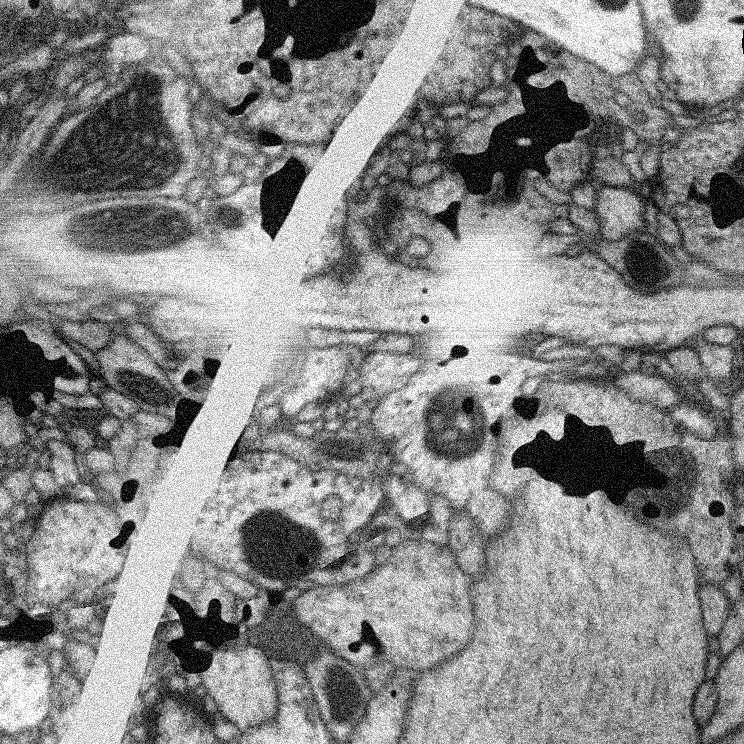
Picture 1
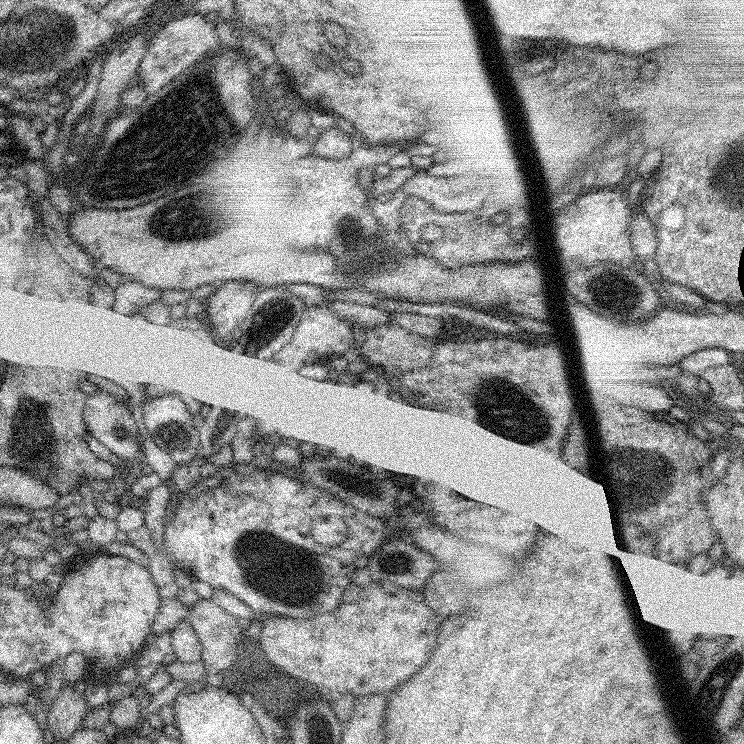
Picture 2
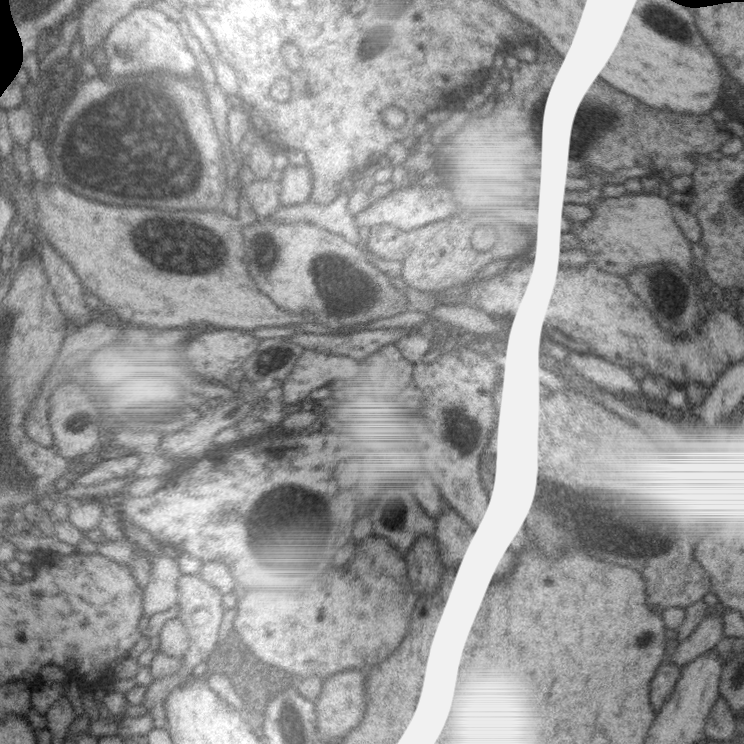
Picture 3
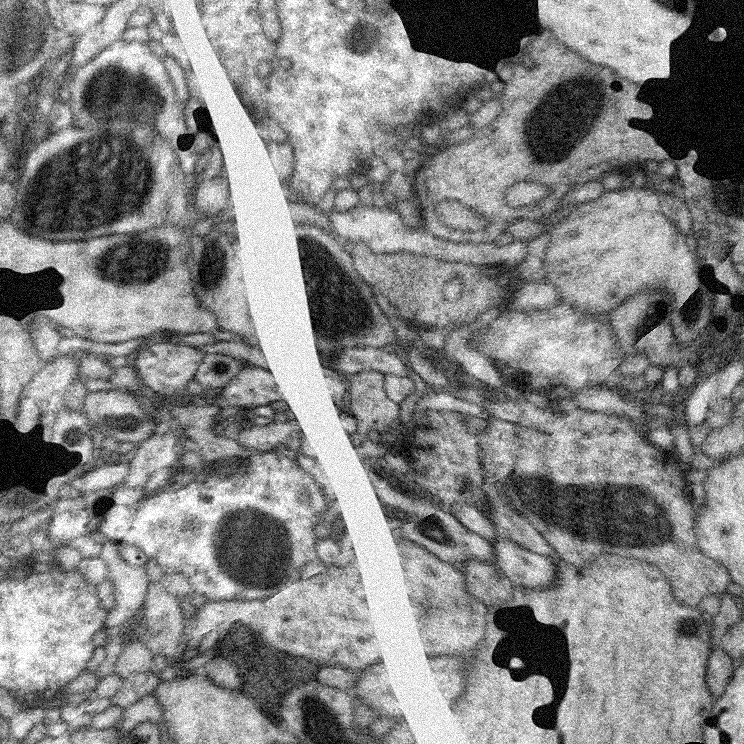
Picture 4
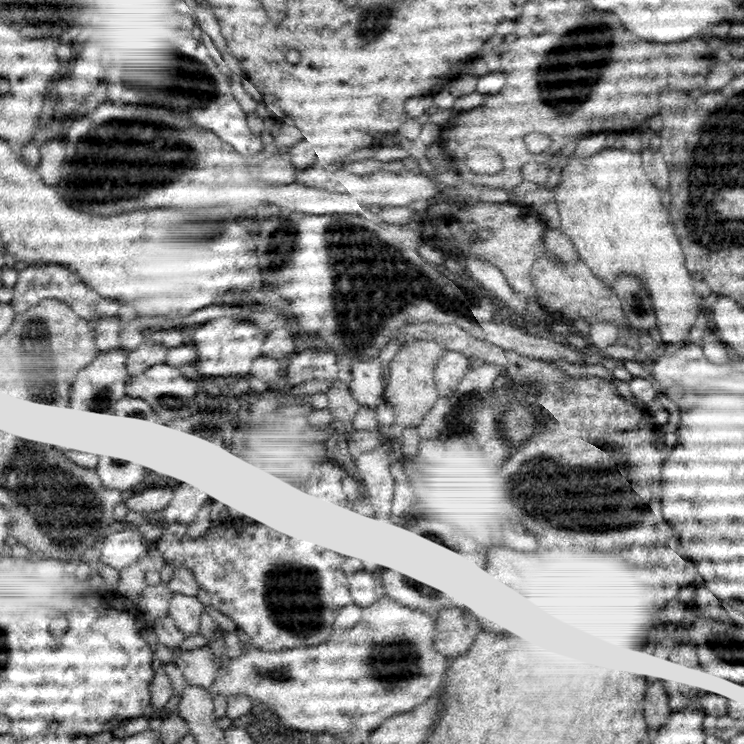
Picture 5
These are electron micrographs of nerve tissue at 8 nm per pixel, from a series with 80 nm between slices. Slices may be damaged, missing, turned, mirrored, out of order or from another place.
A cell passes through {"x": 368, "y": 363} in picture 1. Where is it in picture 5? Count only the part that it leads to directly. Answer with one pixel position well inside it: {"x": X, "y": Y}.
{"x": 412, "y": 390}

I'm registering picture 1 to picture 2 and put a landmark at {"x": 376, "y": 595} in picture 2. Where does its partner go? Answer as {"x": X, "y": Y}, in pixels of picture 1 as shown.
{"x": 407, "y": 561}

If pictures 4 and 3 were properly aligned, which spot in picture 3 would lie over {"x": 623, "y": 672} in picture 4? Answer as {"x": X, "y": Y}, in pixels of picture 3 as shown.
{"x": 560, "y": 698}

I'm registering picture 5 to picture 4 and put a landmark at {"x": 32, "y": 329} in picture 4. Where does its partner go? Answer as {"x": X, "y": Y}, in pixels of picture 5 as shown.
{"x": 88, "y": 306}

